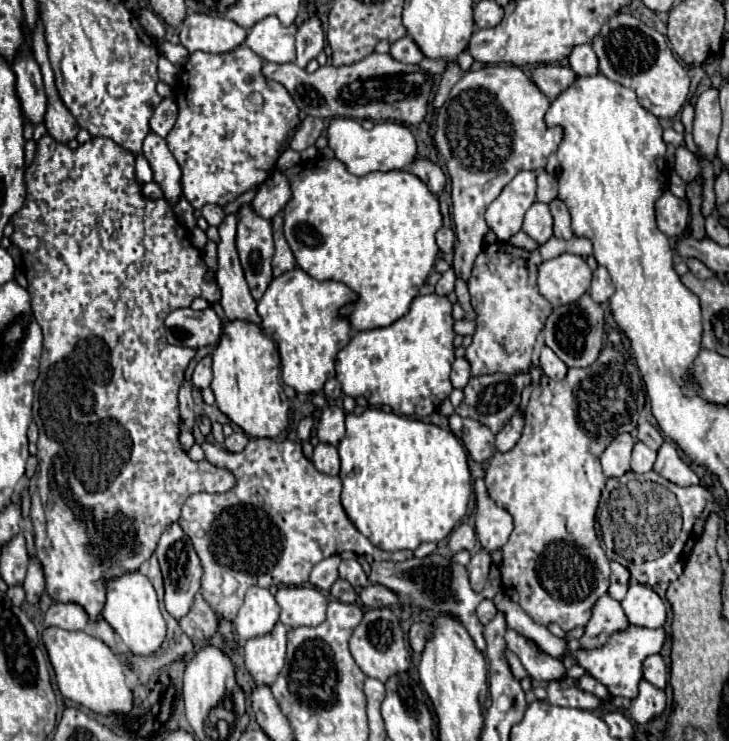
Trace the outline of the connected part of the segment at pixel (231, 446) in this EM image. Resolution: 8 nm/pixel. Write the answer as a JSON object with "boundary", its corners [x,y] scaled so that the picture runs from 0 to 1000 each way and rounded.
{"boundary":[[[321,583],[318,588],[310,591],[307,605],[310,605],[313,610],[332,610],[332,607],[337,605],[337,599],[340,599],[340,588],[337,588],[335,583]]]}

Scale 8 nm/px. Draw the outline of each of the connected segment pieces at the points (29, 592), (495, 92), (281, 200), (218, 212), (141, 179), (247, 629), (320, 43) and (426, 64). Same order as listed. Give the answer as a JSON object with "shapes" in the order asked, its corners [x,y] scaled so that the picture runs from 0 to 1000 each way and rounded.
{"shapes":[[[[41,750],[38,775],[33,780],[33,799],[36,799],[38,815],[52,815],[55,804],[60,802],[60,772],[58,772],[58,761],[52,758],[49,750]]],[[[683,86],[664,89],[658,94],[639,97],[620,119],[617,132],[601,151],[601,175],[595,181],[604,211],[612,219],[612,229],[620,240],[620,294],[626,305],[626,337],[623,337],[623,364],[626,372],[642,378],[650,348],[661,337],[661,324],[669,313],[664,286],[669,275],[689,259],[689,254],[716,229],[741,229],[749,224],[749,216],[757,205],[763,205],[771,175],[749,173],[746,154],[752,148],[752,132],[733,116],[733,111],[708,89]]],[[[379,227],[354,254],[346,281],[362,294],[376,294],[387,281],[392,281],[392,270],[398,270],[398,246],[392,243],[392,232]]],[[[283,275],[283,281],[277,281],[277,291],[283,294],[283,300],[288,305],[299,305],[307,297],[307,283],[302,278],[294,275]]],[[[198,211],[187,213],[187,243],[189,243],[189,248],[209,246],[209,229],[206,229],[203,219],[198,216]]],[[[343,791],[335,807],[332,821],[321,837],[324,853],[332,864],[368,856],[381,839],[381,815],[376,804],[357,791]]],[[[425,19],[406,43],[406,89],[420,92],[425,81],[431,81],[444,65],[444,40],[439,24]]],[[[582,78],[578,85],[575,85],[575,90],[582,97],[608,100],[612,94],[612,85],[606,80]]]]}

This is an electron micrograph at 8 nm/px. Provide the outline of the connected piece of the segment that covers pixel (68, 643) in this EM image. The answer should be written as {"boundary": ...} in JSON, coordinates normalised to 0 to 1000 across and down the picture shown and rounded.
{"boundary":[[[82,848],[60,850],[60,869],[77,910],[77,923],[85,939],[107,947],[137,966],[178,961],[184,955],[181,931],[173,923],[170,896],[165,888],[134,861],[118,853],[93,853]]]}

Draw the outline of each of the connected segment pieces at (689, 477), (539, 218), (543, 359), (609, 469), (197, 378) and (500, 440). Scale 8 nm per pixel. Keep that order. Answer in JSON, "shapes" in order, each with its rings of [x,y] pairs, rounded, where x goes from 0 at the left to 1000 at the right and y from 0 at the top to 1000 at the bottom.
{"shapes":[[[[911,596],[903,607],[903,618],[897,626],[897,634],[911,642],[914,648],[930,653],[930,656],[952,656],[960,653],[955,637],[933,618],[930,605],[919,596]]],[[[733,273],[719,291],[716,310],[738,329],[746,329],[757,318],[757,289],[752,278],[743,273]]],[[[752,467],[741,472],[741,497],[757,513],[771,513],[779,502],[779,494]]],[[[850,586],[837,596],[837,602],[823,615],[826,634],[829,634],[831,645],[856,642],[864,634],[867,602],[870,602],[870,594],[864,586]]],[[[280,480],[272,494],[266,497],[266,505],[263,505],[263,518],[274,526],[285,524],[291,516],[291,483],[288,480]]],[[[711,553],[702,561],[702,567],[680,586],[680,610],[697,610],[700,605],[705,605],[705,599],[713,594],[716,575],[719,575],[719,567],[716,567],[716,559]]]]}

